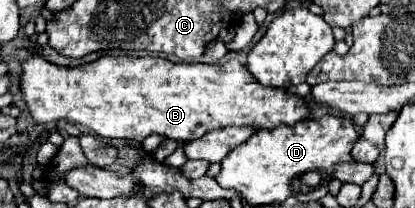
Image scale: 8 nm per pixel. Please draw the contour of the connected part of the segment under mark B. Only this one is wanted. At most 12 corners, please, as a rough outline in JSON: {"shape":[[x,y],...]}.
{"shape":[[236,59],[22,63],[38,123],[194,141],[308,119]]}

